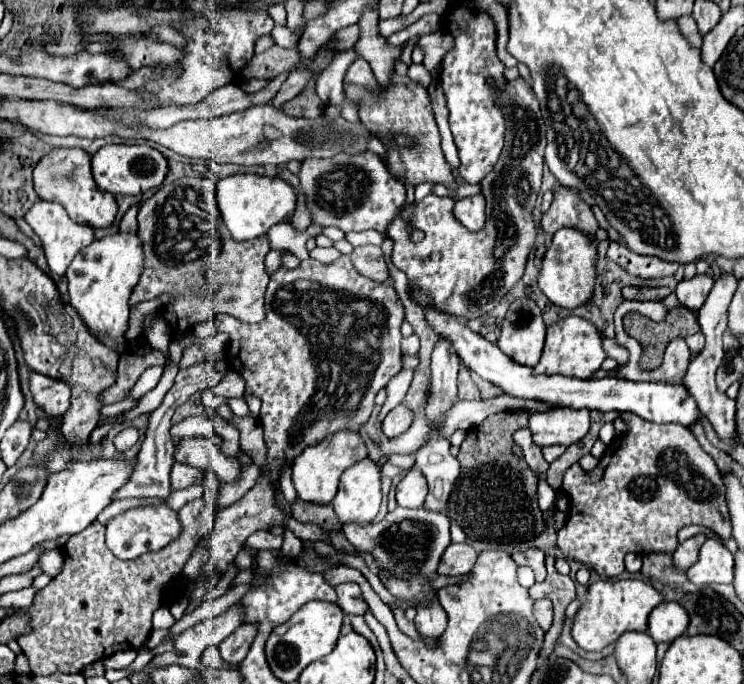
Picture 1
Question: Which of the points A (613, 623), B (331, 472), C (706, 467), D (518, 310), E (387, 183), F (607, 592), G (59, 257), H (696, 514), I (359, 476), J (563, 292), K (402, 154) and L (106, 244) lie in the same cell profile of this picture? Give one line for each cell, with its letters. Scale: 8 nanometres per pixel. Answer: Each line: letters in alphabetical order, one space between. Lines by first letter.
A F
B
C H
D
E
G
I
J
K
L

